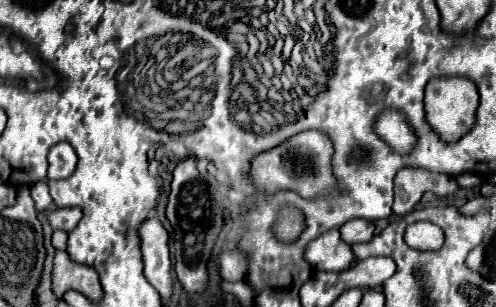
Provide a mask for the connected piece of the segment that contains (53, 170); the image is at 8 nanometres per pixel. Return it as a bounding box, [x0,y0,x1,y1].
[49,142,77,178]

